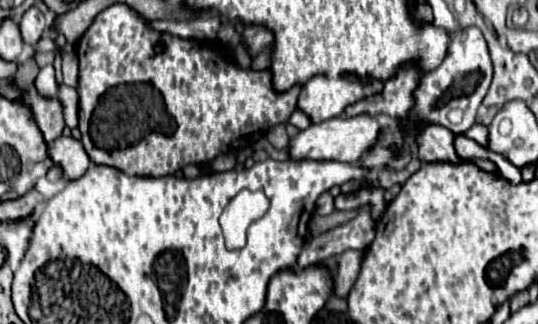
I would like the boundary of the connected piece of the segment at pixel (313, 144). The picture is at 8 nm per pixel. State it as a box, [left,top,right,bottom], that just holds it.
[288,114,380,162]

